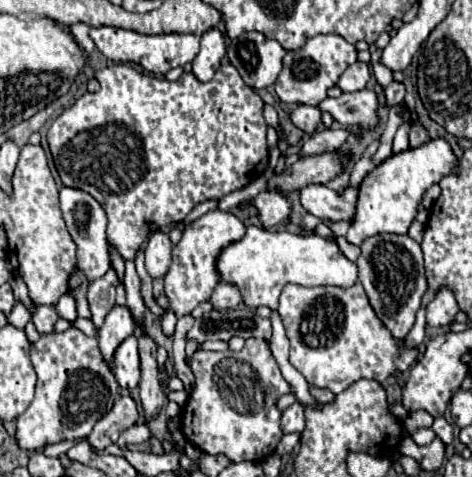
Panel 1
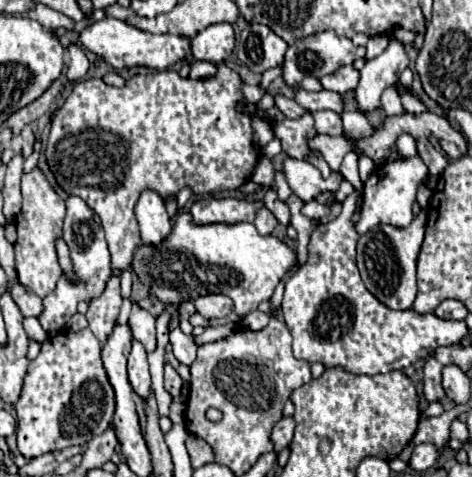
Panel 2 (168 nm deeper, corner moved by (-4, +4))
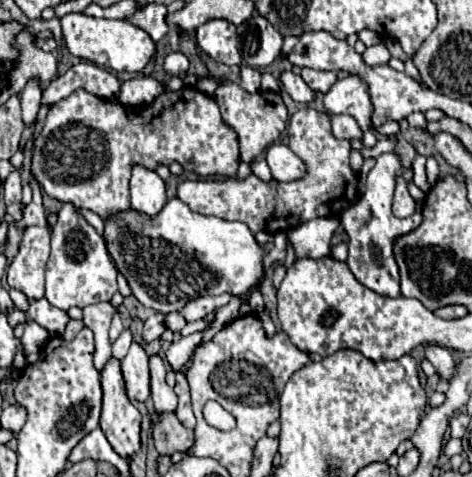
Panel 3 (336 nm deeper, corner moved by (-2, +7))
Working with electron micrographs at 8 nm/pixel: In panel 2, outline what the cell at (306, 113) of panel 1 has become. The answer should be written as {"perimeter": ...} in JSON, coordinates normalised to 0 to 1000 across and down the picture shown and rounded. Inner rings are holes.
{"perimeter":[[[669,233],[669,237],[665,237],[665,254],[669,254],[669,275],[674,275],[674,279],[703,283],[703,287],[729,283],[725,245],[720,245],[720,237],[712,237],[712,233]]]}

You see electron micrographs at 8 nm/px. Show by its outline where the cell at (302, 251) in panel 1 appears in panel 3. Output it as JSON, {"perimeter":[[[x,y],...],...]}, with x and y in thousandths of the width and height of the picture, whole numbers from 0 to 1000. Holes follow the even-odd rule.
{"perimeter":[[[377,415],[356,419],[335,457],[301,453],[284,440],[258,444],[258,453],[225,461],[220,486],[229,528],[271,587],[288,629],[343,658],[377,654],[419,621],[487,612],[513,629],[504,658],[525,662],[534,654],[525,621],[564,583],[559,520],[517,465],[407,444]]]}

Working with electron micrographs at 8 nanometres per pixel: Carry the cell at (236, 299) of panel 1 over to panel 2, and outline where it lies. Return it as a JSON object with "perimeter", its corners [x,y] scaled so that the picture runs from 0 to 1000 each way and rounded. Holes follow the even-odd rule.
{"perimeter":[[[436,618],[436,623],[419,623],[411,631],[411,639],[415,639],[415,652],[432,669],[479,665],[479,660],[487,660],[496,652],[496,635],[479,618]]]}

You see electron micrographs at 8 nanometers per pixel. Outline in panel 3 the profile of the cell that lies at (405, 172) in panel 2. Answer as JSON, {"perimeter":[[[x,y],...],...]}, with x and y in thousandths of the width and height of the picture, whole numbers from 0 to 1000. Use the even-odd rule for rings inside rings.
{"perimeter":[[[852,369],[839,373],[839,403],[835,403],[835,423],[831,423],[831,444],[843,457],[864,457],[873,453],[881,440],[881,423],[873,419],[873,411],[864,407],[864,390],[860,377]]]}

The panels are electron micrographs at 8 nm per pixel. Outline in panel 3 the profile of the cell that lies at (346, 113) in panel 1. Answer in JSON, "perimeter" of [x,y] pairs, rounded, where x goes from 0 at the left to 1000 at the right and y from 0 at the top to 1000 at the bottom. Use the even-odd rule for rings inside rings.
{"perimeter":[[[602,151],[593,159],[593,172],[602,180],[602,189],[619,201],[619,210],[627,214],[661,214],[669,205],[669,193],[623,151]]]}

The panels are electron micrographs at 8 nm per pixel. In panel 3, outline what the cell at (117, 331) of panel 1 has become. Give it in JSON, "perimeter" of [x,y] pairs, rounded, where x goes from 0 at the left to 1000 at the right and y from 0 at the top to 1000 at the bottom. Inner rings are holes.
{"perimeter":[[[233,751],[216,776],[216,818],[220,818],[220,839],[216,839],[216,872],[212,872],[212,897],[225,910],[233,935],[258,956],[258,960],[280,960],[297,943],[297,864],[280,851],[280,843],[267,830],[267,809],[254,776],[254,755]]]}

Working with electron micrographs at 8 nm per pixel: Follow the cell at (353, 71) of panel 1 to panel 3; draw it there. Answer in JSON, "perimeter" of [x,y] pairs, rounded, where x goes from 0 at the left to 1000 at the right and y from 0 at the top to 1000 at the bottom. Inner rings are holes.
{"perimeter":[[[640,143],[640,164],[657,184],[665,184],[669,193],[691,197],[699,189],[699,180],[716,168],[716,155],[703,151],[703,147],[674,151],[674,147],[657,147],[657,143]]]}

